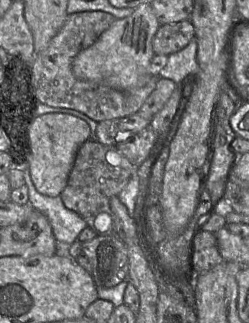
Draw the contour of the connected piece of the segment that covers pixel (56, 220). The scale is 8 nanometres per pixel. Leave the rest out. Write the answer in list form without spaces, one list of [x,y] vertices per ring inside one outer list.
[[[22,162],[21,170],[29,191],[29,204],[47,217],[57,241],[69,245],[74,243],[80,232],[88,226],[86,221],[74,211],[66,208],[60,196],[49,197],[36,190],[31,179],[28,162],[26,164]]]

